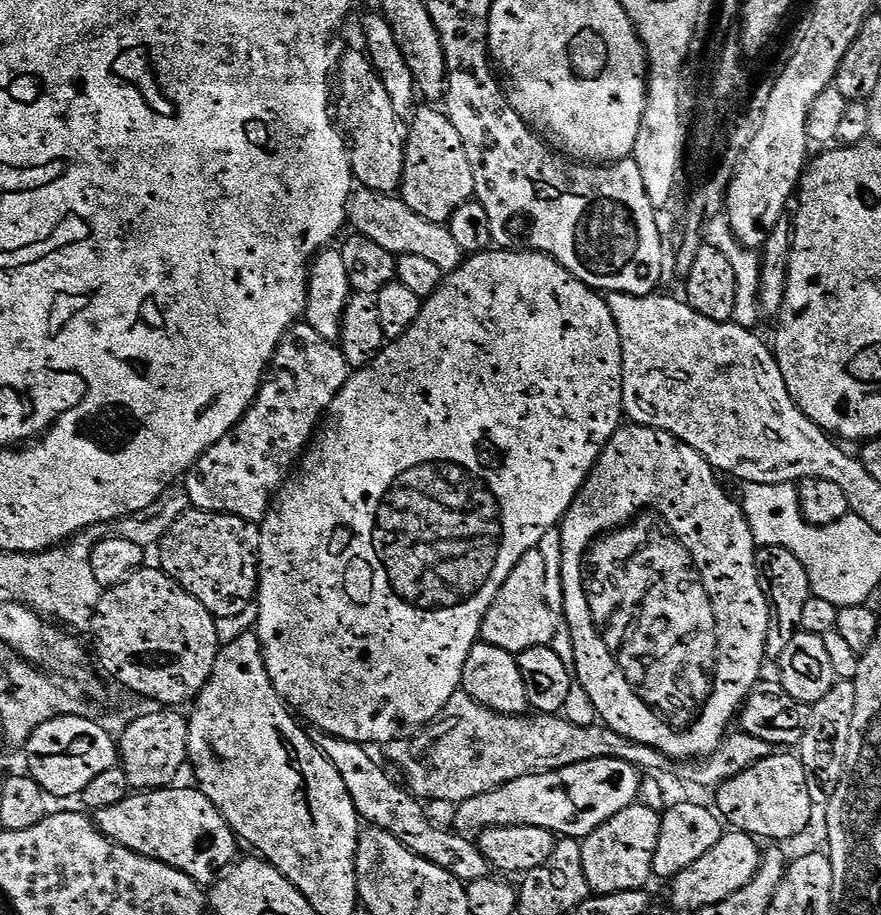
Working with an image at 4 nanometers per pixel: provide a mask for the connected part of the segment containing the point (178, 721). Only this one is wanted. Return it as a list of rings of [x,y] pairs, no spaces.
[[[156,710],[154,714],[148,714],[139,718],[135,717],[129,727],[121,734],[118,740],[118,754],[125,780],[129,787],[137,791],[152,791],[155,788],[171,787],[180,768],[185,766],[188,757],[188,722],[184,716],[174,714],[172,710]]]

